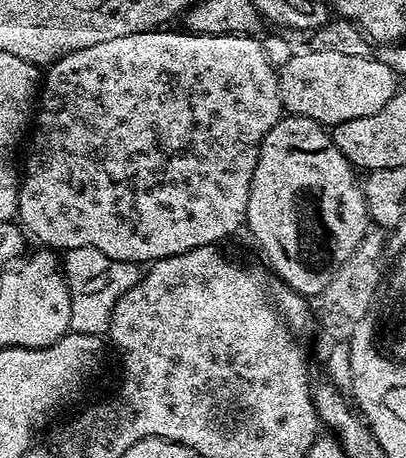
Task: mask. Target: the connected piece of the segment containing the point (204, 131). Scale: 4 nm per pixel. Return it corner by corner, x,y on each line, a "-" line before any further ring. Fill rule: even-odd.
159,27
151,29
144,33
133,33
132,35
120,35
120,39
108,39
108,43
95,43
93,47
84,47
77,49
71,53
64,54
59,57
53,65
49,66
44,73
44,84
40,89
40,100
36,105
36,120
32,125
32,132
28,137
28,145
30,141
30,150
25,150
24,164
20,169
20,180
18,183
18,211
17,220
20,222
21,228
25,230
31,238
32,236
38,240
43,246
49,247
54,251
65,251
75,249
76,247
96,247
96,251
104,251
104,255
108,255
117,261
132,261
135,263
153,263
171,257
172,255
180,255
184,251
192,251
196,247
204,247
205,245
218,245
222,243
225,237
230,237
239,228
240,230
246,224
246,212
248,211
248,191
252,187
252,175
256,171
256,163
258,162
258,146
261,145
264,135
268,135
268,131
272,131
272,127
284,115
282,100
278,97
278,74
276,68
268,61
265,55
263,42
257,36
232,35
225,33
224,35
200,35
199,33
187,33
170,29
174,27

